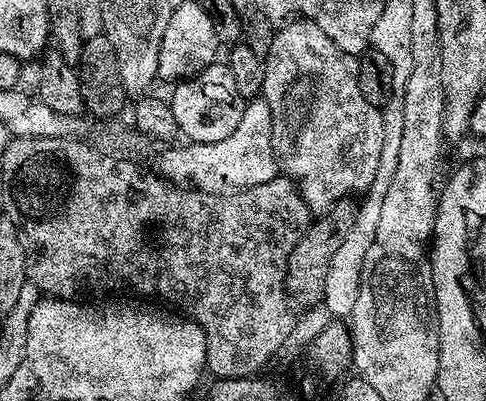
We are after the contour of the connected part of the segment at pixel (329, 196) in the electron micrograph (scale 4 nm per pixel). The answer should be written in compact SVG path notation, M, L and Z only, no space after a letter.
M292 19L281 24L275 30L274 36L267 46L268 53L264 57L264 92L262 99L270 107L272 116L272 150L276 152L276 160L283 176L295 181L300 188L300 198L308 204L313 211L329 209L334 203L338 203L343 197L363 195L374 183L374 175L378 175L378 162L386 156L384 149L384 117L377 106L366 103L362 91L358 87L359 60L351 53L344 53L314 22L307 19Z

